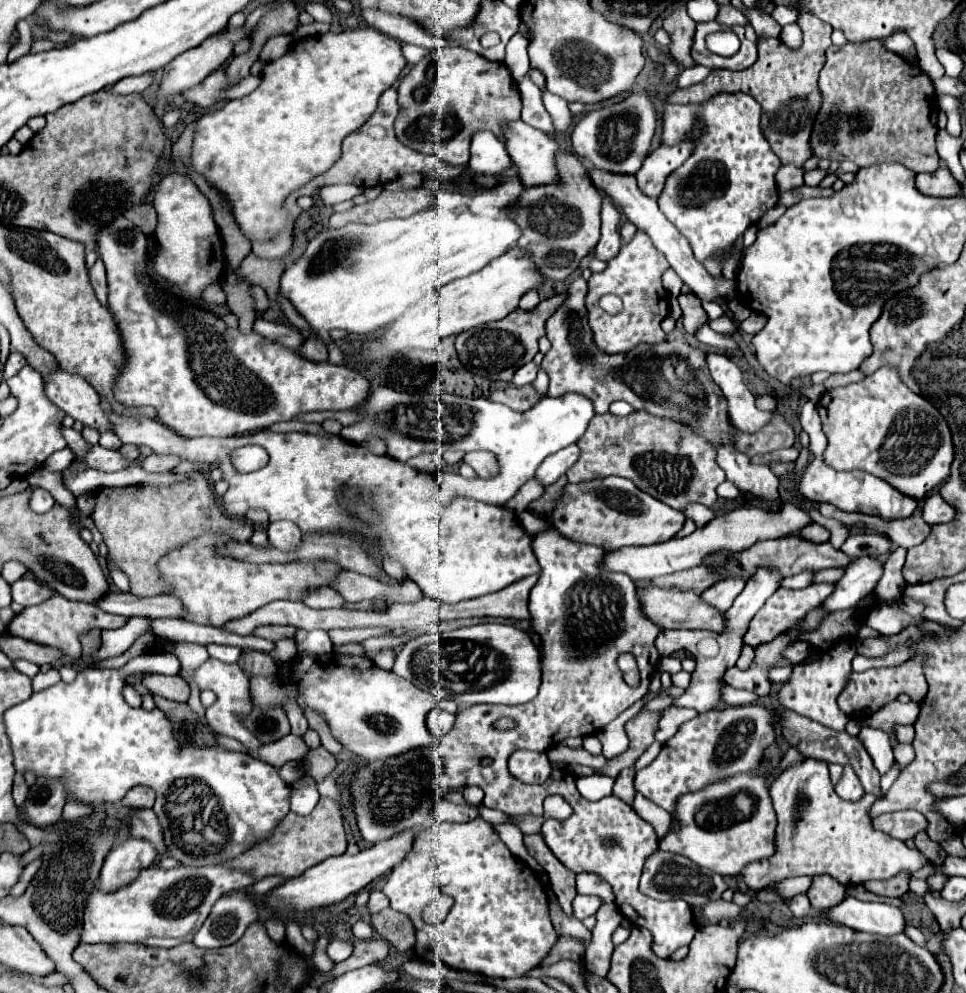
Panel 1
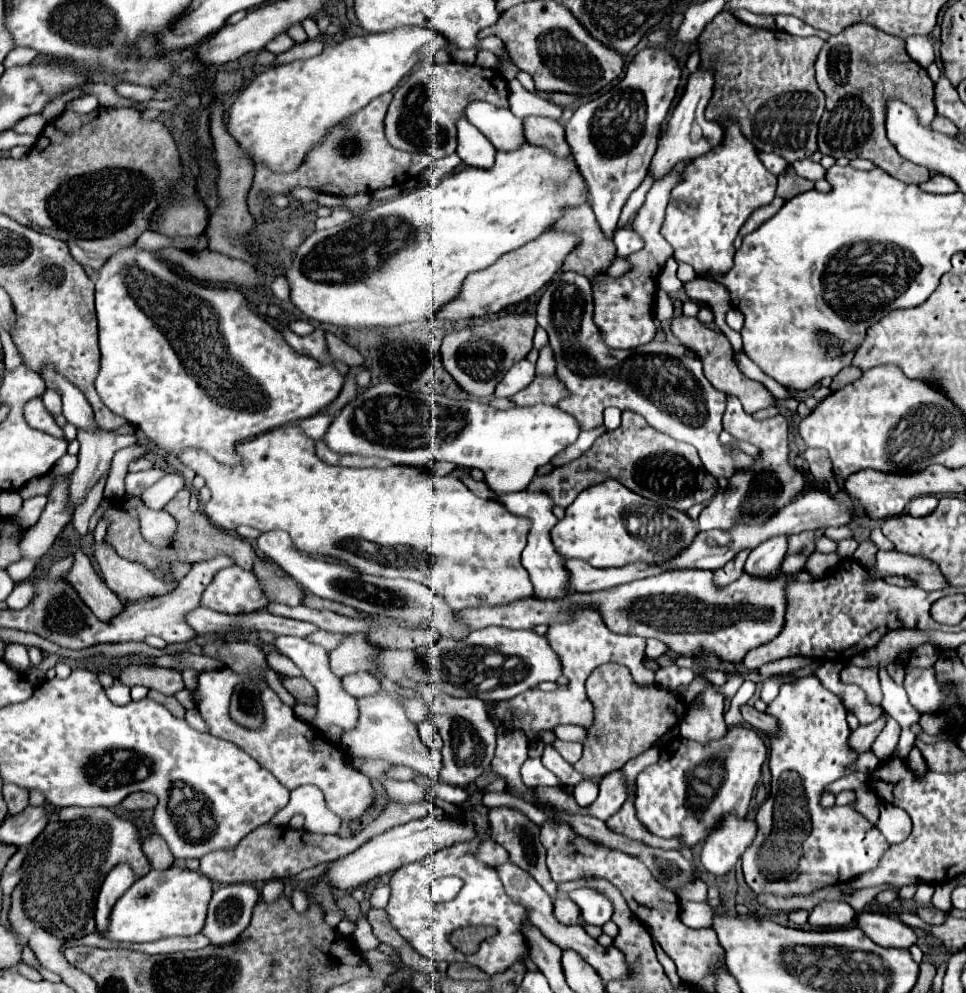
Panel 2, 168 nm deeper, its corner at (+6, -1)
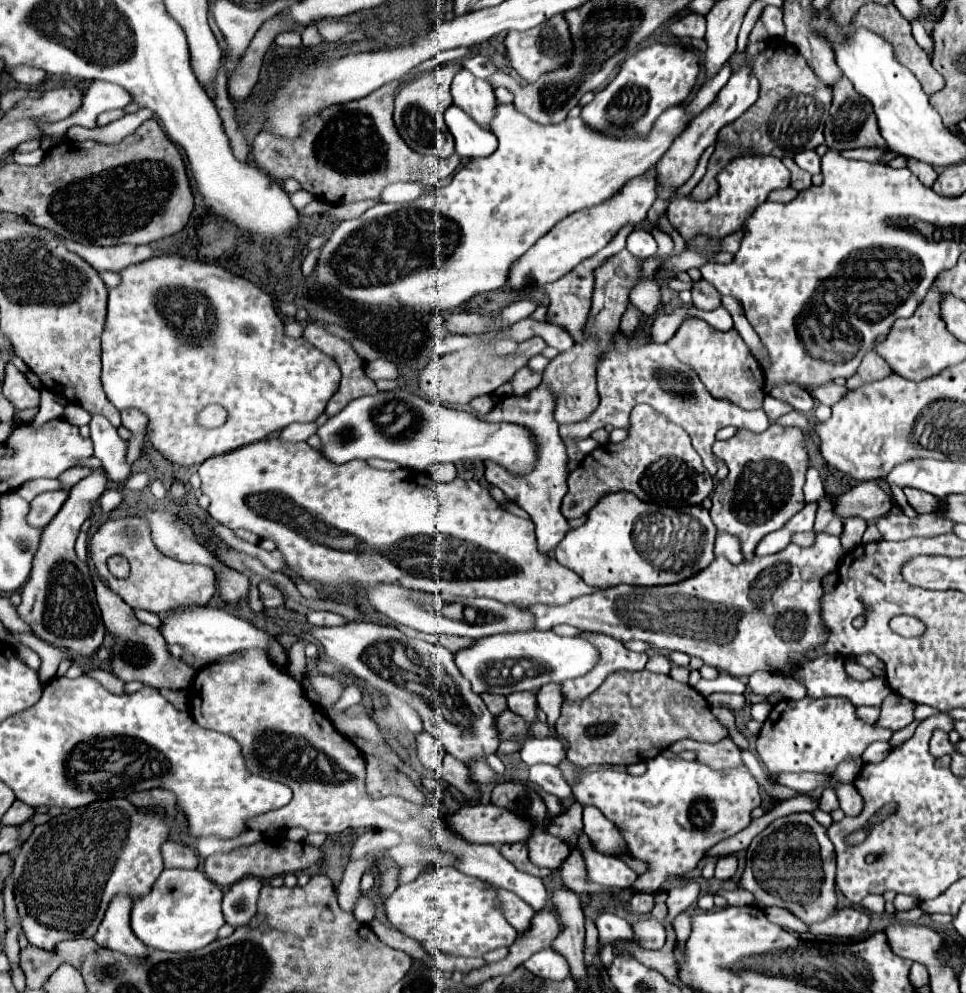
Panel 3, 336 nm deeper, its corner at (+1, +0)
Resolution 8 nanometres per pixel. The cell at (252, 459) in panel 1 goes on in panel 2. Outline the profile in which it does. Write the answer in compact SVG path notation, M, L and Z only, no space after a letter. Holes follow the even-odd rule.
M136 244L114 252L96 278L96 312L102 366L96 390L102 402L130 420L152 444L178 456L184 448L202 448L222 464L240 464L236 442L270 428L324 412L342 392L344 374L332 364L306 358L282 340L282 334L250 310L246 298L230 288L204 288L176 276L168 264Z

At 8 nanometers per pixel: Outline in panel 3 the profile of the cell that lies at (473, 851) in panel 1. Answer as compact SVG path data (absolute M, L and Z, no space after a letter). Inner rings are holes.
M429 867L425 873L421 873L415 881L399 885L389 899L385 901L385 911L389 923L403 931L405 935L417 939L425 951L431 955L463 955L463 957L483 957L487 951L493 951L497 947L509 947L513 939L517 937L517 931L503 919L503 913L499 907L495 907L495 893L485 889L487 883L469 875L459 873L453 867Z

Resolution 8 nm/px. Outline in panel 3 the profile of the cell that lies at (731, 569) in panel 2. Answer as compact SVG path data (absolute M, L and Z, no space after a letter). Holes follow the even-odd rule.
M771 425L759 435L739 429L733 439L717 441L713 453L727 463L729 473L713 491L711 519L719 531L737 535L745 559L751 559L757 543L767 533L781 529L799 509L805 507L803 485L809 469L807 437L797 427L781 425Z

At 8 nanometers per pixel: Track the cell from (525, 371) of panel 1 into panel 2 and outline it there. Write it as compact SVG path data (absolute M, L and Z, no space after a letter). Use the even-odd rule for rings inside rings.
M520 360L518 364L514 364L514 366L506 372L504 380L498 384L496 396L508 398L508 396L512 396L512 394L524 390L532 380L534 380L534 364L528 362L528 360Z

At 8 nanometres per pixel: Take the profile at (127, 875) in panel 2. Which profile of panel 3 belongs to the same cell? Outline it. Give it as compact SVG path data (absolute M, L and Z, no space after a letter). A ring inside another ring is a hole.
M117 895L111 901L97 933L93 935L93 941L129 957L147 957L149 947L135 939L131 929L131 905L133 901L127 895Z

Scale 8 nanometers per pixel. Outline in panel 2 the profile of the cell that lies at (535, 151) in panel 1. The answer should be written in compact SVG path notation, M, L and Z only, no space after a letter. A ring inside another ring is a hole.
M474 102L466 108L466 118L494 144L496 150L512 152L526 144L524 124L510 110L494 108L486 102Z

